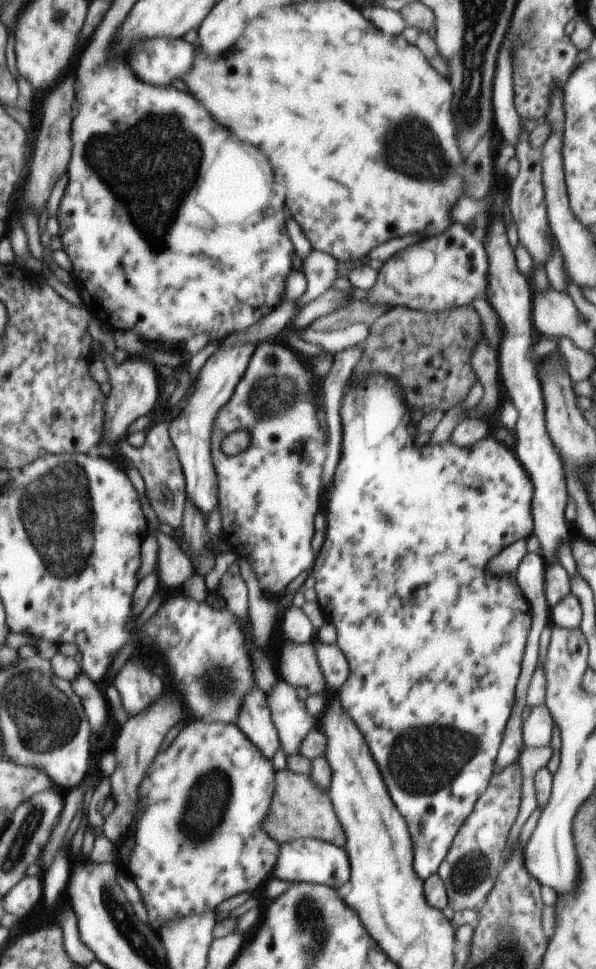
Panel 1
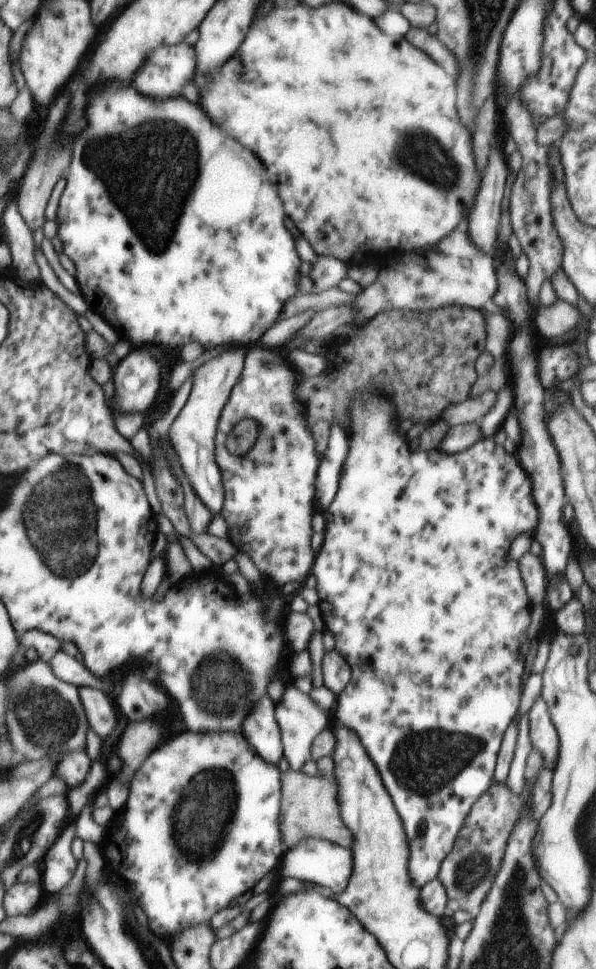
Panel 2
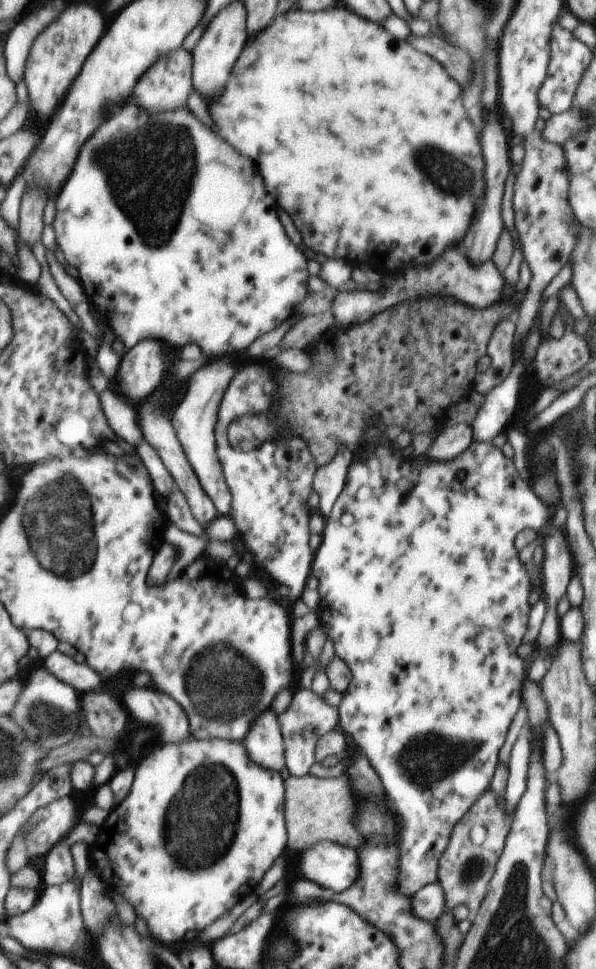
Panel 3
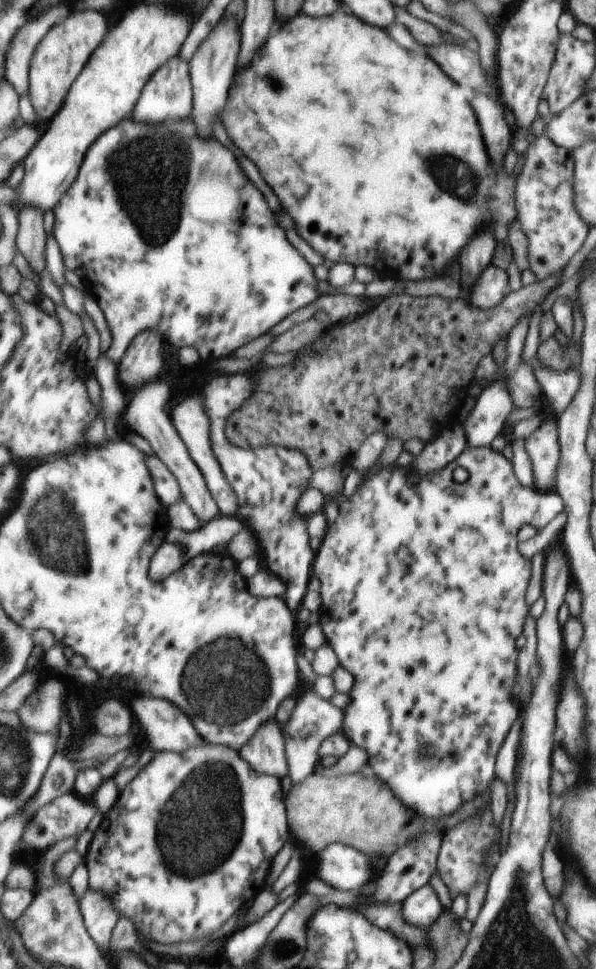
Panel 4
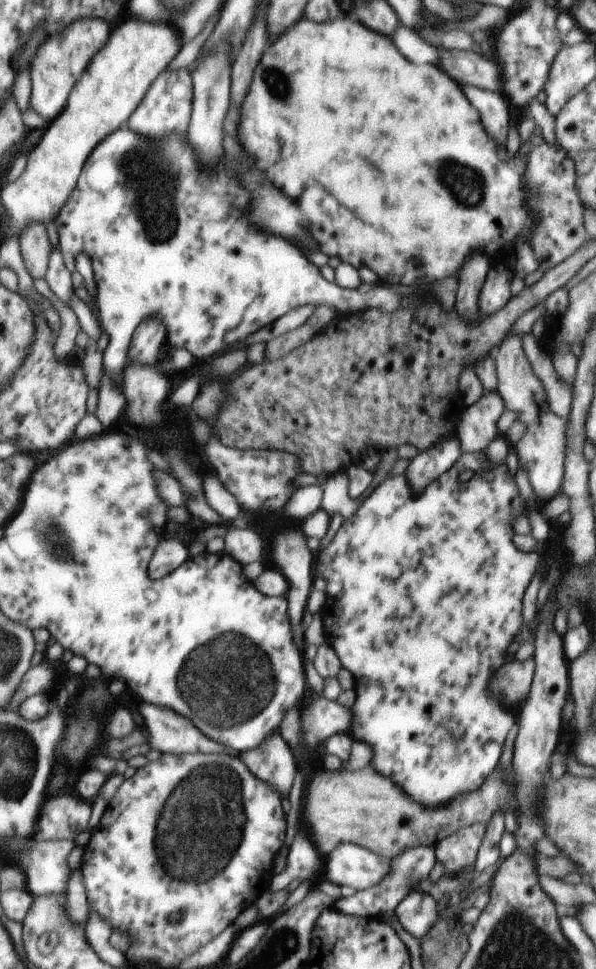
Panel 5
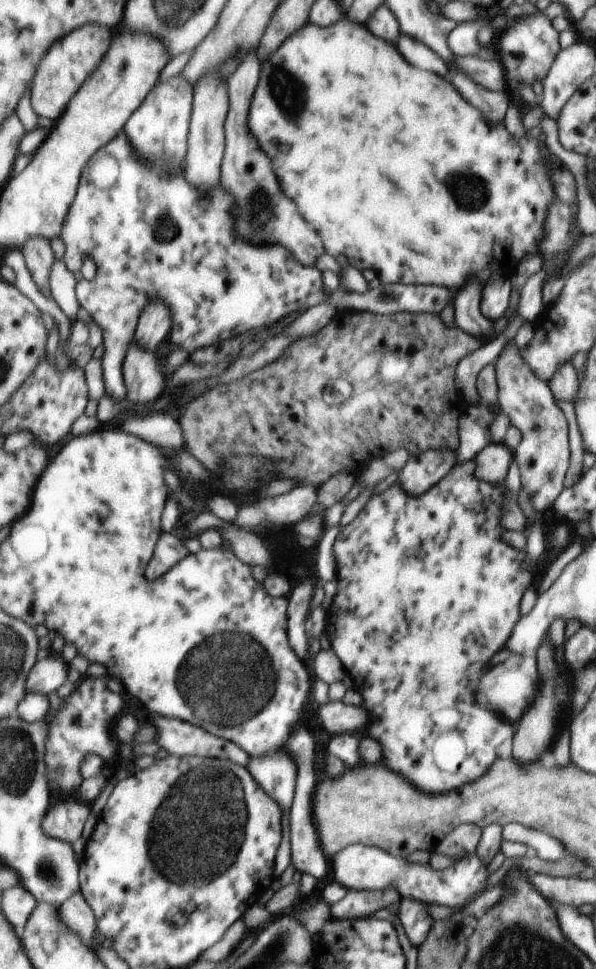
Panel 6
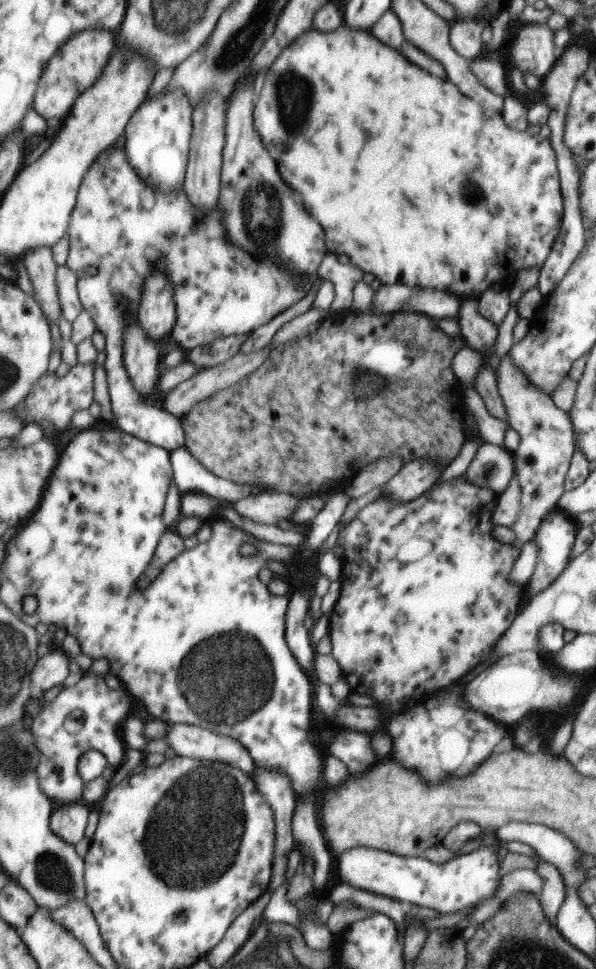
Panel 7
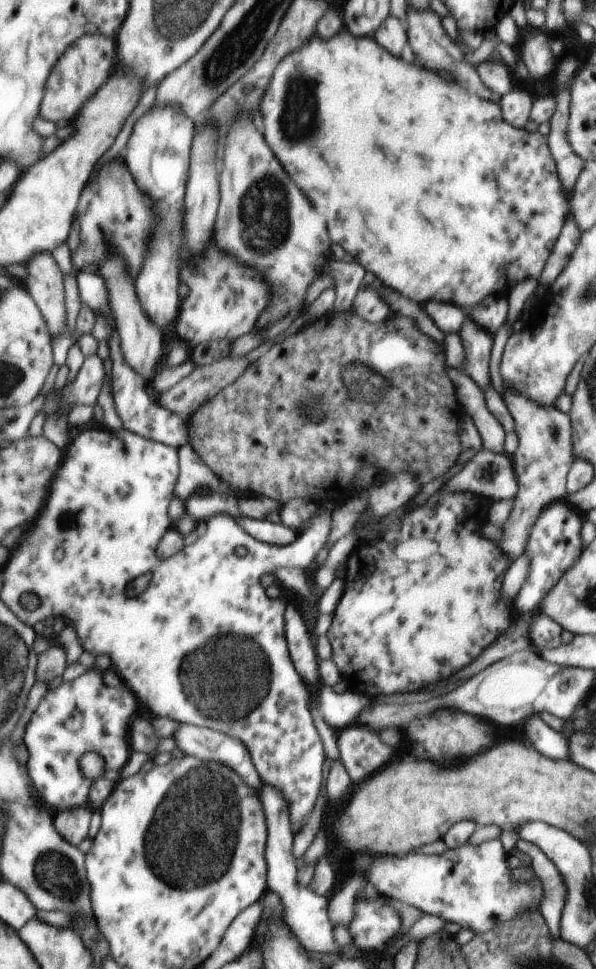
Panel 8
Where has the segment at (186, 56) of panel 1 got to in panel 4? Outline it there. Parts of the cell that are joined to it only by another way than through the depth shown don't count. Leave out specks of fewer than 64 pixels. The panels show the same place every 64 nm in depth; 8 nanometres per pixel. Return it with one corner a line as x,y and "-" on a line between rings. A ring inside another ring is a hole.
181,56
173,58
171,62
167,62
165,66
161,66
161,70
157,74
153,74
153,78
147,82
139,102
137,102
136,110
133,112
132,119
135,122
143,122
143,124
165,124
171,120
187,120
192,117
194,110
194,89
190,62
185,62

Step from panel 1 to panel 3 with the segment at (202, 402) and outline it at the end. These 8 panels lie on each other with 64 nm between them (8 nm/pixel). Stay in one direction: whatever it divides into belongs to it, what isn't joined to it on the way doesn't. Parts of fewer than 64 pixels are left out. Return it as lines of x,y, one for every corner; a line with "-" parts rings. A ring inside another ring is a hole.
239,356
237,358
237,364
233,364
231,360
219,358
219,360
203,366
199,372
195,372
193,378
191,378
191,386
189,386
189,392
187,392
185,400
181,402
181,406
173,414
173,424
175,424
177,436
179,436
181,444
183,444
183,450
187,454
187,460
193,464
193,470
195,470
197,478
201,478
203,490
215,502
215,506
219,510
219,516
225,517
230,516
233,494
231,494
231,488
229,488
229,484
225,479
223,466
217,454
215,428
217,427
217,420
219,420
219,412
224,397
230,383
239,372
239,360
241,358
243,357

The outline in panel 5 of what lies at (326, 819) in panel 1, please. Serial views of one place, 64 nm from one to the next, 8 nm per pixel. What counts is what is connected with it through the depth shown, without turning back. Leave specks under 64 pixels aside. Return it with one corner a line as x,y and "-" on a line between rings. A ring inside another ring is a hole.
369,766
357,772
317,772
306,786
299,819
305,822
321,854
329,854
343,842
353,842
373,850
375,854
385,854
389,860
403,854
403,850
433,847
459,828
479,823
487,825
495,810
501,810
504,814
510,804
513,805
513,816
521,814
517,804
517,788
511,779
509,785
505,783
504,775
497,768
477,790
457,794
445,806
425,810
411,802
389,778
379,776

